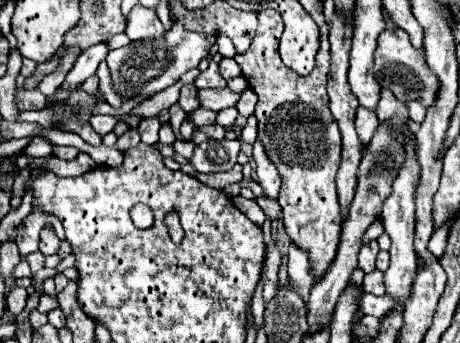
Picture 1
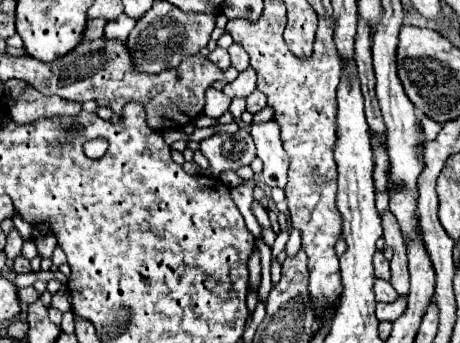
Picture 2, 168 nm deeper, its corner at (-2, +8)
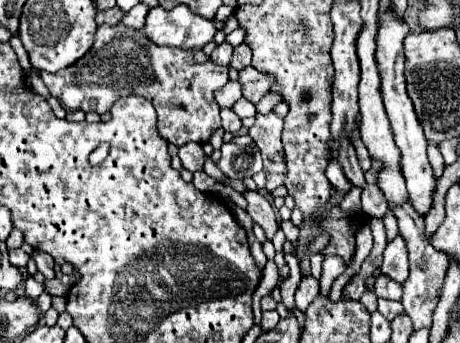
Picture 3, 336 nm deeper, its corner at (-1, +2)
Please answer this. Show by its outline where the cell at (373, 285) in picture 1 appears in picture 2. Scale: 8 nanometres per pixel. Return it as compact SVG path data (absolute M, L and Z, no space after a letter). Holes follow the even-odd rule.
M376 278L376 282L374 282L374 294L376 294L378 302L392 302L398 296L396 290L390 286L390 282L380 280L380 278Z

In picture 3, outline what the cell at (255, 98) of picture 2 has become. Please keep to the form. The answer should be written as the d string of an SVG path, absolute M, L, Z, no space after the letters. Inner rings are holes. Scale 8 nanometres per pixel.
M269 92L269 94L267 94L267 96L263 96L263 98L261 98L261 102L257 104L257 112L263 112L263 114L265 114L265 112L271 112L271 110L273 110L273 106L275 106L275 104L279 104L281 100L283 100L283 98L279 98L279 94Z

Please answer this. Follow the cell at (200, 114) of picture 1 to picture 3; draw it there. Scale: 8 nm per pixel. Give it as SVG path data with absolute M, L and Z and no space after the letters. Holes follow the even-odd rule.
M231 80L223 88L219 88L215 92L215 98L217 98L217 102L219 102L221 108L231 108L241 96L243 96L241 84L239 82L231 82Z

